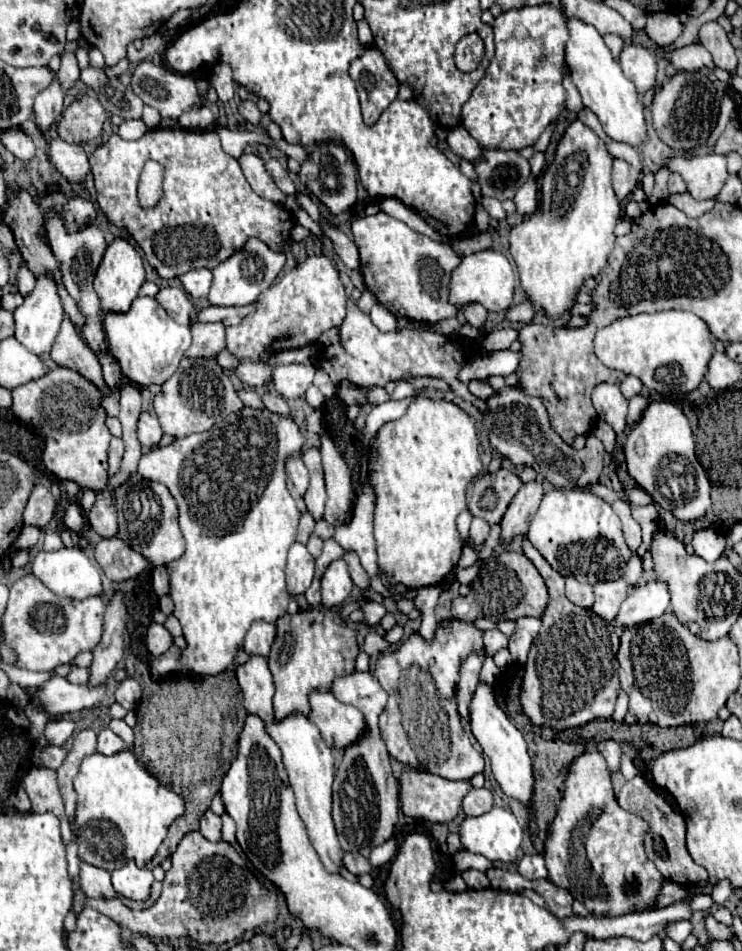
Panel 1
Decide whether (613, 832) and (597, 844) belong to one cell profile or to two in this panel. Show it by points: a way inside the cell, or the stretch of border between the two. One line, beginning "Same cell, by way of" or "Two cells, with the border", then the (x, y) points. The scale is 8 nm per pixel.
Same cell, by way of (606, 842)

